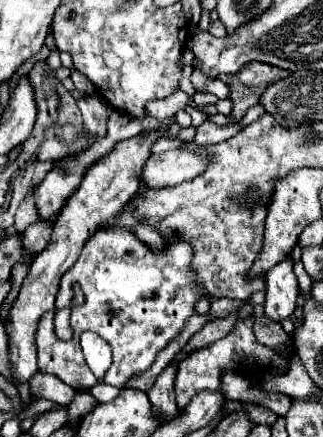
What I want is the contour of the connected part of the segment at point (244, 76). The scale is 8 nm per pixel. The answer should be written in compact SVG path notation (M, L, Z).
M252 61L252 63L244 65L234 75L226 75L226 73L220 75L218 79L230 87L230 99L234 103L230 117L240 121L244 117L244 113L252 105L258 103L258 99L266 91L266 87L284 77L288 77L288 71L268 65L268 63L260 63L260 61Z

